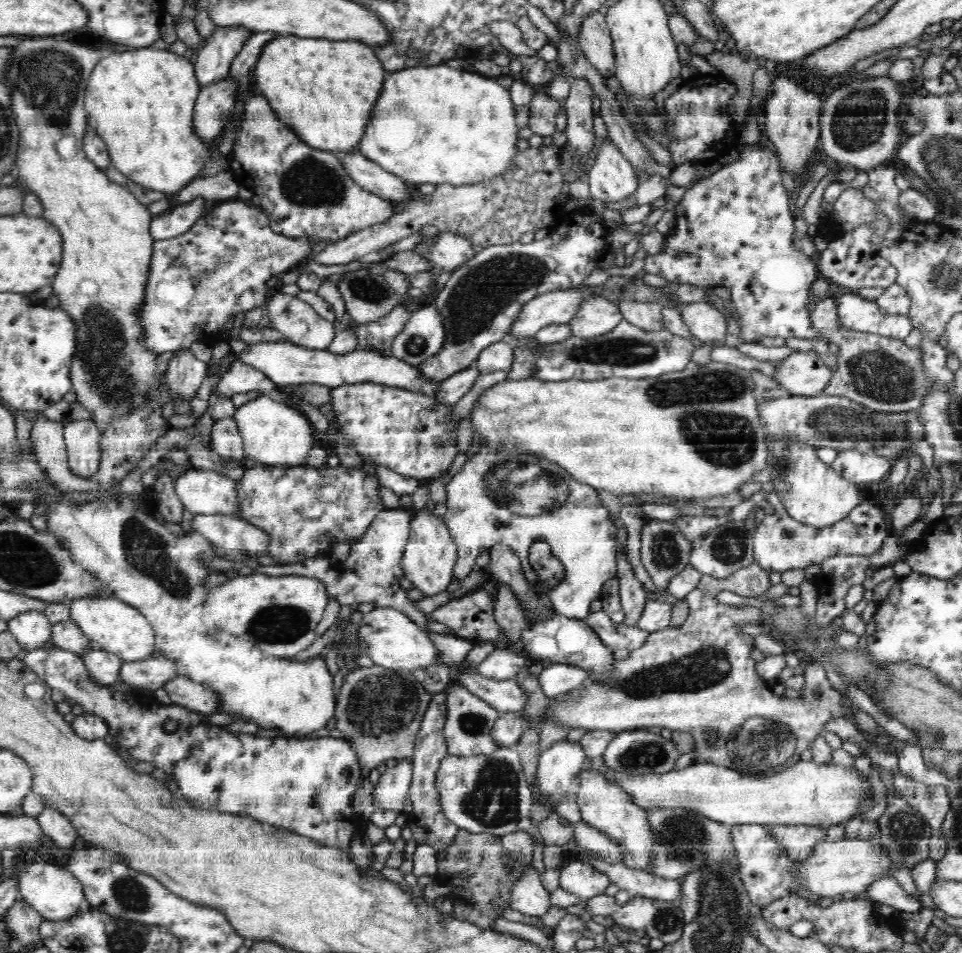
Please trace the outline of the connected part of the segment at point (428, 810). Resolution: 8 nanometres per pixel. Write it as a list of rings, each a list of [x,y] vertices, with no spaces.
[[[446,690],[435,693],[434,699],[428,705],[423,716],[419,731],[416,735],[416,742],[413,752],[413,780],[410,786],[408,798],[412,802],[413,814],[408,819],[412,835],[417,844],[426,844],[436,850],[446,850],[456,838],[460,828],[452,823],[442,811],[440,794],[436,785],[436,774],[440,768],[440,762],[447,756],[447,742],[443,733],[448,707],[445,701],[448,700]]]

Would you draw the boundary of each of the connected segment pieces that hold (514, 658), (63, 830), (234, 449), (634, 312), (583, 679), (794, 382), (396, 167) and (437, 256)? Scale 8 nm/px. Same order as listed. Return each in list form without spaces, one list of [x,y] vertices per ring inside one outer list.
[[[494,649],[476,669],[486,678],[504,680],[515,678],[516,672],[529,663],[521,649]]]
[[[46,808],[38,817],[38,825],[60,850],[73,849],[77,831],[60,811]]]
[[[233,417],[215,420],[211,428],[211,450],[224,459],[242,461],[245,456],[243,439]]]
[[[620,301],[619,310],[623,319],[640,329],[662,330],[665,329],[663,308],[655,303],[624,303]]]
[[[552,663],[538,677],[542,692],[548,697],[560,696],[588,682],[589,674],[581,668],[564,663]]]
[[[794,352],[784,360],[776,362],[777,372],[772,380],[776,381],[781,389],[788,391],[791,395],[816,396],[824,393],[833,376],[832,370],[814,352]]]
[[[444,62],[441,65],[419,65],[420,68],[406,68],[400,69],[387,74],[384,80],[384,86],[380,90],[380,96],[378,96],[377,104],[373,109],[374,114],[372,118],[369,118],[368,126],[364,128],[364,136],[360,140],[360,144],[357,145],[357,150],[361,152],[366,158],[376,162],[376,164],[382,166],[384,170],[396,174],[396,176],[402,178],[406,182],[413,182],[414,184],[451,184],[452,186],[460,186],[460,184],[476,184],[482,180],[488,180],[488,178],[494,178],[498,174],[504,174],[510,164],[512,164],[512,158],[518,154],[518,134],[521,132],[521,128],[516,124],[516,109],[512,99],[510,99],[510,91],[504,86],[498,83],[498,80],[493,77],[480,75],[469,69],[454,69],[446,65]]]
[[[444,232],[440,234],[434,244],[432,250],[428,250],[426,260],[434,264],[434,272],[444,272],[444,270],[454,270],[458,266],[466,263],[471,259],[475,252],[475,245],[458,232]]]

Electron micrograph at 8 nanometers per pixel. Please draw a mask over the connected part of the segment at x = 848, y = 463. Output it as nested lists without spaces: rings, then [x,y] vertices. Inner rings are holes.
[[[854,449],[840,451],[831,464],[840,476],[857,483],[876,482],[885,479],[892,462],[872,453],[860,453]]]

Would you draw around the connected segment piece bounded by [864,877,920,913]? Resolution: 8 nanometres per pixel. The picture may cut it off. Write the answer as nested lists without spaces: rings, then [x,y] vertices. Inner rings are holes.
[[[894,877],[874,880],[872,884],[868,884],[868,890],[864,896],[877,904],[893,906],[896,911],[917,913],[920,910],[920,901],[917,897],[913,897],[904,891]]]

